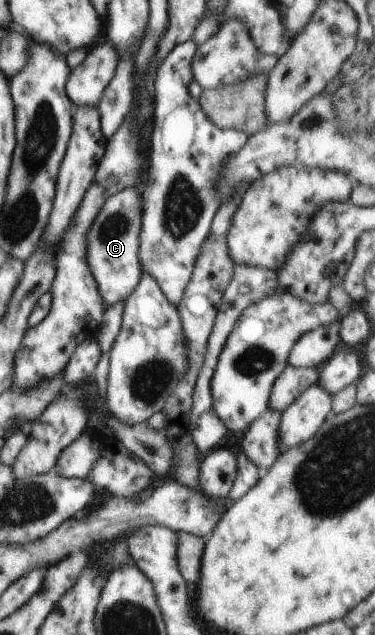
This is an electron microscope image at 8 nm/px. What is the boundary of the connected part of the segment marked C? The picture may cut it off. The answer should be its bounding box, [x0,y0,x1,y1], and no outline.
[88,187,142,306]

